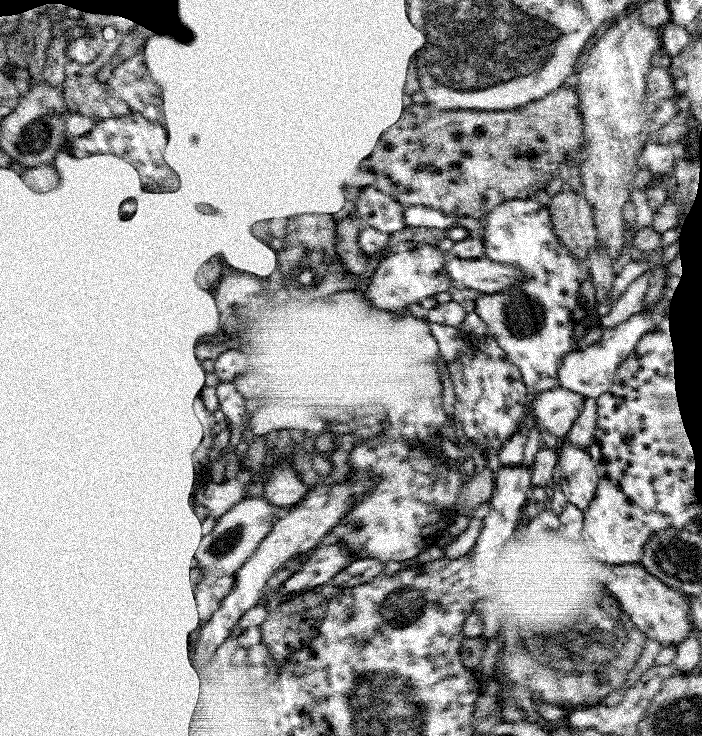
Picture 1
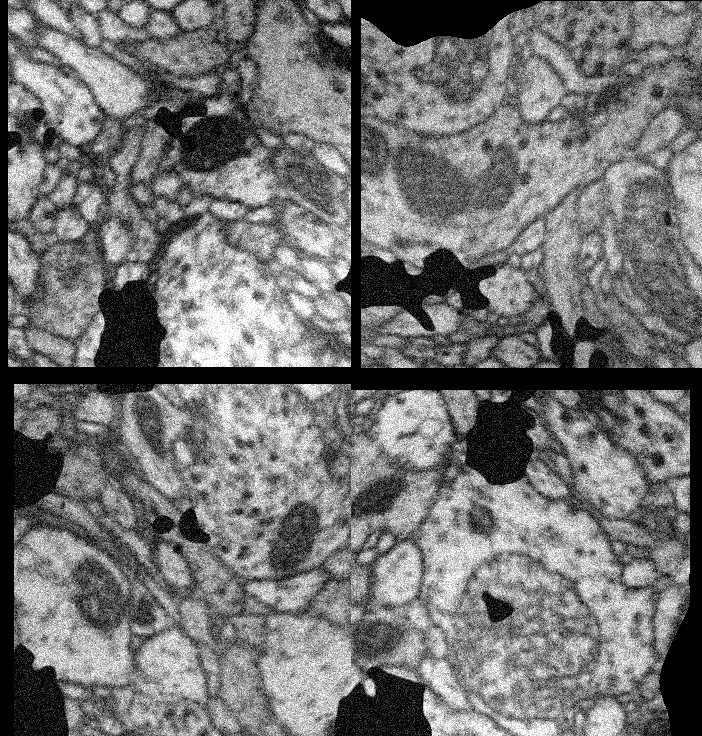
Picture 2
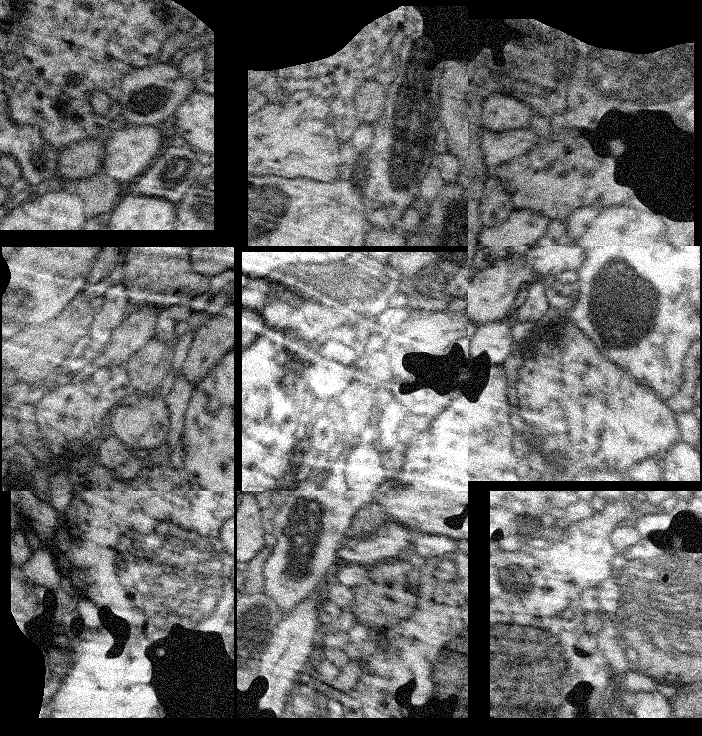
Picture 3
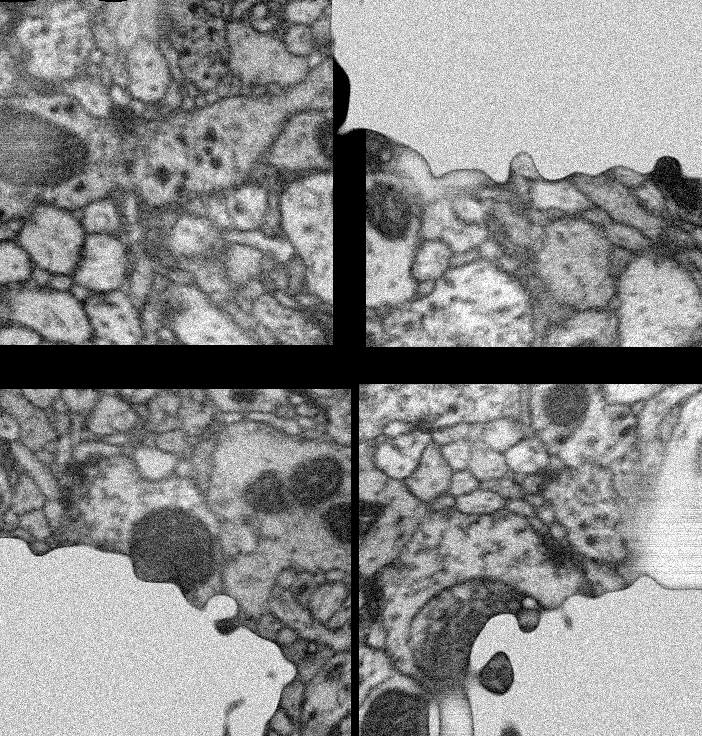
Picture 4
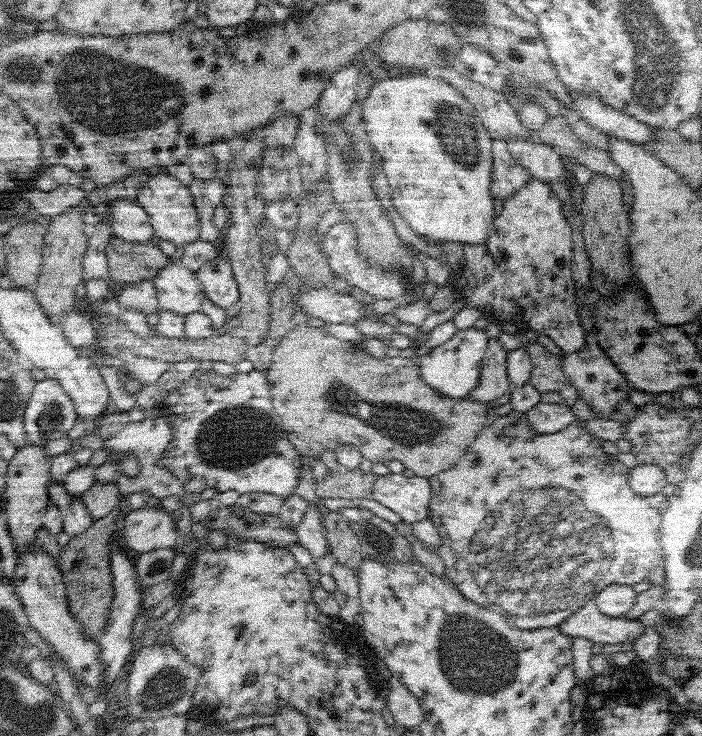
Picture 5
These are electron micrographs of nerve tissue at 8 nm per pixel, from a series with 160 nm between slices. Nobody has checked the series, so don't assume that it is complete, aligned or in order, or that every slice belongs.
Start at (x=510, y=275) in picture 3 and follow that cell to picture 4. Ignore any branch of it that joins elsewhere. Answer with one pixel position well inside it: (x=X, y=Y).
(x=55, y=239)

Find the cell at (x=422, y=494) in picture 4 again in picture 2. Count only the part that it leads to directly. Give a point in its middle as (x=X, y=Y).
(x=462, y=403)

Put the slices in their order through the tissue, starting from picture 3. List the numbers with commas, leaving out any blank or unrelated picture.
3, 1, 2, 5, 4

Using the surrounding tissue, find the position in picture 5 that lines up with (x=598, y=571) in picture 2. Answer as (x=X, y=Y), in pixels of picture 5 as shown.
(x=611, y=476)

